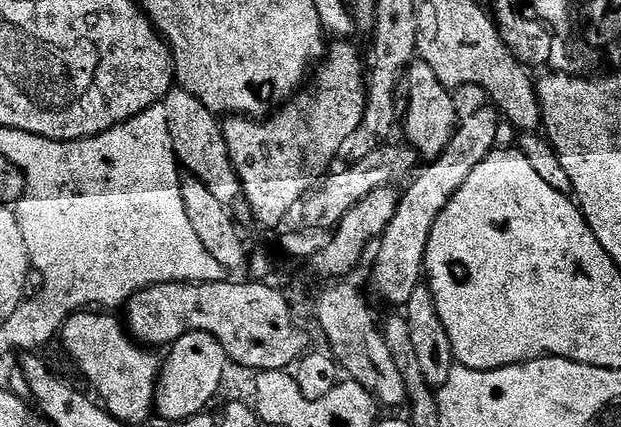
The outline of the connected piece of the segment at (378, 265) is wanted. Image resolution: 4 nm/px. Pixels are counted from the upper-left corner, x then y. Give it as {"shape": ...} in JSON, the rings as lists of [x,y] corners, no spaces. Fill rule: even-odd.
{"shape":[[[494,107],[479,109],[464,121],[462,118],[443,154],[424,164],[427,166],[424,169],[422,166],[414,174],[413,180],[406,186],[408,189],[402,190],[397,211],[382,237],[378,238],[379,254],[375,257],[375,289],[389,304],[406,306],[414,289],[420,285],[425,273],[423,260],[433,223],[437,223],[441,211],[445,211],[449,199],[453,199],[461,183],[469,179],[473,167],[477,167],[477,163],[484,161],[496,148],[499,121],[501,114]]]}

